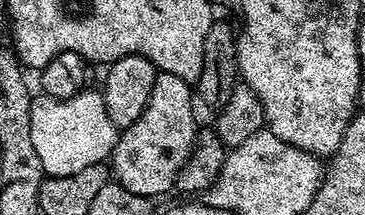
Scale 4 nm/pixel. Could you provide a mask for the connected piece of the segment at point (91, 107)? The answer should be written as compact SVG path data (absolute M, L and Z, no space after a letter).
M84 90L73 98L64 100L39 94L31 102L29 138L33 138L33 150L37 150L37 158L41 158L41 166L47 176L68 176L85 170L85 166L104 163L115 148L117 129L113 126L113 122L109 122L102 91Z

